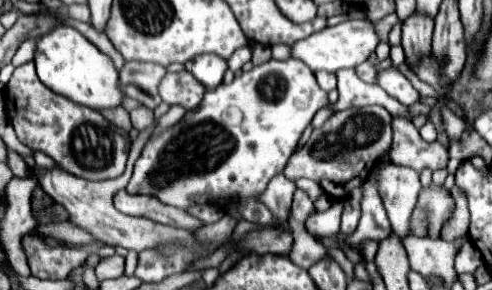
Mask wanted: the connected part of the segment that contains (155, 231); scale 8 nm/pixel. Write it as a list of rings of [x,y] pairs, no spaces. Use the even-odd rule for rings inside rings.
[[[162,102],[159,107],[154,110],[155,122],[152,127],[147,128],[139,132],[139,135],[134,143],[132,143],[129,150],[129,157],[127,161],[127,171],[124,171],[121,175],[121,179],[113,179],[113,181],[87,181],[87,179],[79,179],[75,175],[69,175],[67,171],[63,169],[35,169],[35,177],[39,181],[39,187],[57,203],[61,205],[67,215],[69,215],[69,221],[75,223],[77,227],[85,229],[89,235],[93,235],[97,241],[105,243],[105,245],[113,245],[113,247],[123,247],[123,249],[131,249],[135,253],[141,253],[143,249],[149,249],[149,247],[159,247],[161,241],[165,243],[173,243],[173,241],[179,241],[179,243],[185,243],[185,239],[193,239],[191,231],[187,229],[175,229],[175,227],[165,227],[165,225],[159,225],[159,223],[153,223],[149,219],[141,219],[141,217],[129,217],[121,211],[117,211],[113,207],[113,191],[119,191],[121,187],[125,187],[129,183],[129,175],[133,173],[133,167],[136,160],[139,158],[141,151],[148,141],[149,136],[154,131],[159,117],[162,113],[166,113],[170,108],[165,102]]]

